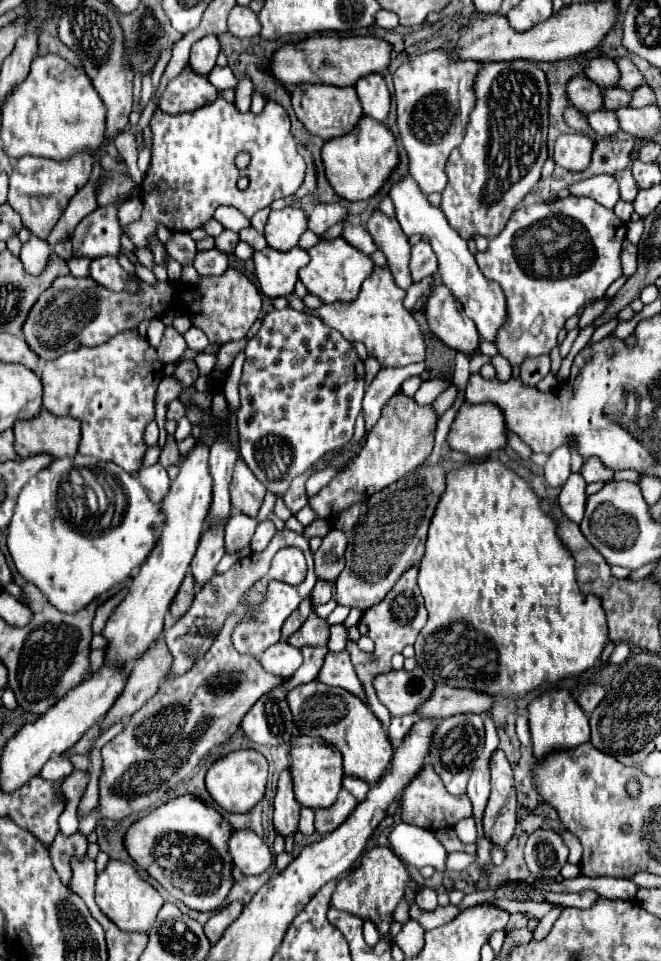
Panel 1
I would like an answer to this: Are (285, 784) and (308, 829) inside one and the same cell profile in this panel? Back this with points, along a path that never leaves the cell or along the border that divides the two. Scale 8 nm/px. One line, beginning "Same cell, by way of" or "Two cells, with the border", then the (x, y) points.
Two cells, with the border (297, 835), (298, 824), (300, 821), (300, 812), (302, 807)

